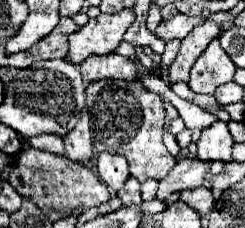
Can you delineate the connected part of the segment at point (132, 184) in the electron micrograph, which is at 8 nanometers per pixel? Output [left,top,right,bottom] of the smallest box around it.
[118,176,142,206]

